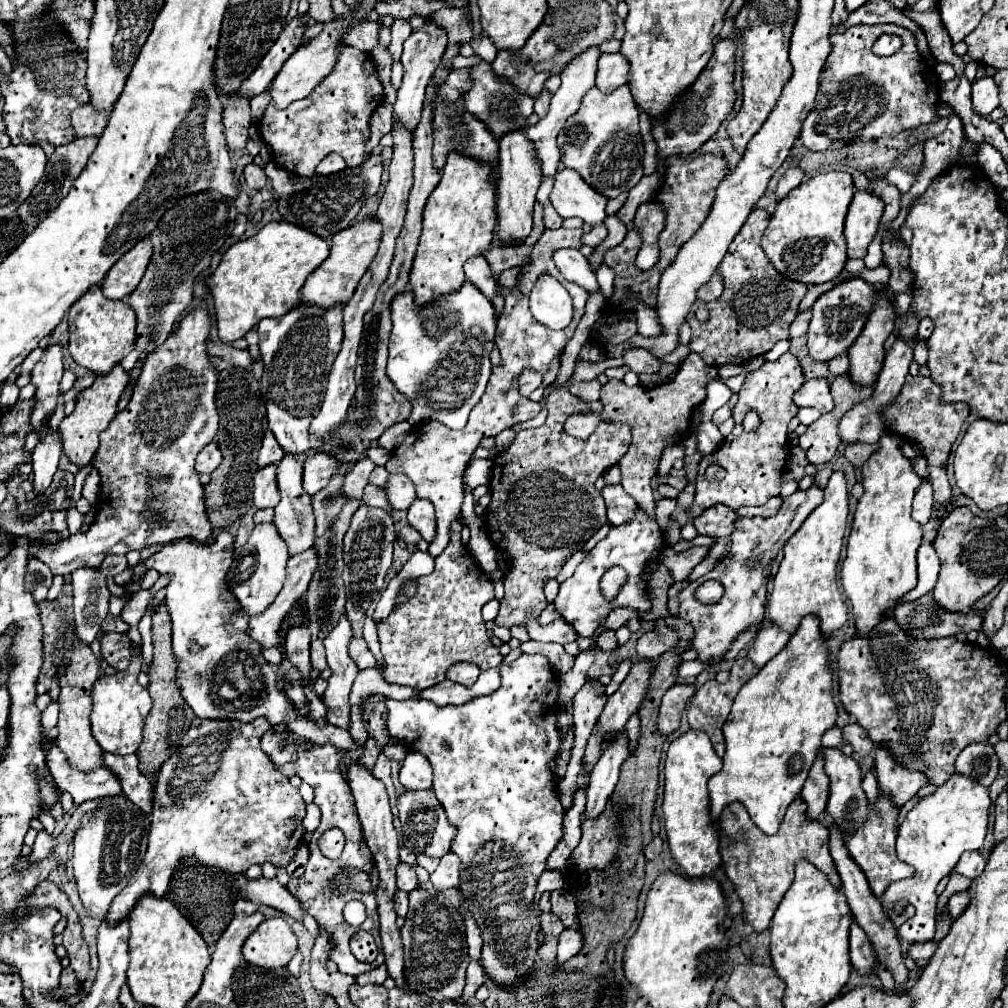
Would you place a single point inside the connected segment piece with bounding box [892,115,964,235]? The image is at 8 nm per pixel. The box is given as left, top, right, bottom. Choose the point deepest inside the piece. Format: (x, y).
(941, 153)

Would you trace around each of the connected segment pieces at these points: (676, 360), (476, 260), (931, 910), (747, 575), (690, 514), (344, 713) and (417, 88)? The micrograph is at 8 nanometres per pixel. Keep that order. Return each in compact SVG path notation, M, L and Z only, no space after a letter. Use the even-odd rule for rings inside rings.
M678 345L678 349L674 349L674 353L670 353L670 355L666 355L662 363L674 363L674 365L680 365L680 363L688 357L688 353L690 353L690 349L688 349L686 345Z
M484 253L470 257L464 263L464 271L466 271L466 279L476 285L486 297L494 297L496 295L496 283L494 283L494 275L490 271L490 265L484 257Z
M954 773L942 787L938 787L932 795L922 797L914 809L908 811L902 825L898 827L898 841L896 851L902 861L916 869L912 879L898 881L886 889L882 895L882 907L888 911L898 901L906 901L914 905L914 913L900 929L898 937L912 941L912 943L926 943L934 937L936 929L936 885L940 879L952 873L954 865L958 863L964 851L980 849L988 829L988 815L990 815L990 791L984 785L976 785L970 777L962 777Z
M812 485L810 489L802 491L798 489L790 497L784 499L780 511L774 517L740 517L738 525L734 527L734 533L730 535L732 539L732 549L726 559L722 559L708 575L692 581L682 593L680 593L680 617L688 621L698 637L696 641L704 639L714 643L716 653L712 655L712 661L720 661L720 657L730 649L732 641L746 631L750 625L760 623L764 619L764 607L766 607L766 585L770 577L770 563L774 561L776 553L784 547L784 543L800 529L800 525L806 521L806 517L822 503L824 493L820 487ZM716 579L724 587L724 595L718 603L700 603L696 599L696 589L708 581ZM704 629L704 631L698 631Z
M784 353L778 361L774 363L764 363L760 369L752 371L746 375L742 389L738 391L738 403L732 411L732 417L736 421L734 431L724 439L724 443L710 453L710 457L702 457L700 467L698 467L698 481L696 481L696 499L694 507L690 511L676 509L672 517L684 525L688 519L694 519L700 515L704 509L714 507L718 503L738 509L744 505L764 505L770 497L780 495L780 483L782 483L782 473L786 467L788 459L788 423L792 417L798 415L798 407L792 401L794 391L804 383L804 373L798 363L798 359L792 353ZM748 411L756 411L760 417L760 425L756 431L744 431L742 429L742 419ZM708 465L720 465L726 475L720 481L708 481L706 479L706 469Z
M346 617L340 619L340 623L332 629L332 633L324 639L328 667L332 669L332 675L328 679L328 687L324 691L326 701L326 723L334 727L348 729L350 727L350 703L348 695L352 689L352 683L358 675L358 667L348 655L348 641L352 639L352 627Z
M424 23L422 29L414 31L406 43L404 43L404 53L402 53L402 65L404 65L404 81L398 89L398 101L394 103L394 115L410 129L416 129L418 121L420 121L420 113L422 113L422 103L424 103L424 91L426 85L432 77L432 73L436 71L444 51L446 51L446 43L448 43L448 35L440 25L434 23Z

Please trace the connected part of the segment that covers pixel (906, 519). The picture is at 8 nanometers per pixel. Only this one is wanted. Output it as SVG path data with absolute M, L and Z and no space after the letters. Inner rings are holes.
M880 437L880 451L874 453L862 467L864 495L854 513L852 533L848 537L848 551L842 563L842 585L852 603L854 623L858 635L868 635L918 583L916 551L922 541L922 525L910 517L912 499L922 483L914 473L910 459L906 459L892 437Z

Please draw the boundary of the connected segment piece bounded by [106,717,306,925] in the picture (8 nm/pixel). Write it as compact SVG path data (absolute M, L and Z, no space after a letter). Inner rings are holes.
M194 719L188 733L182 737L178 751L162 765L158 781L154 785L154 811L152 827L148 835L148 851L130 883L118 893L106 913L106 921L116 925L116 921L128 919L134 905L144 895L164 897L174 869L188 857L196 857L200 863L210 867L220 867L230 873L246 873L254 863L272 863L276 867L288 867L294 853L304 837L302 819L306 815L306 803L300 791L290 785L288 777L278 771L278 767L260 749L260 737L270 729L266 719L256 719L248 725L238 721L214 721L214 719Z

